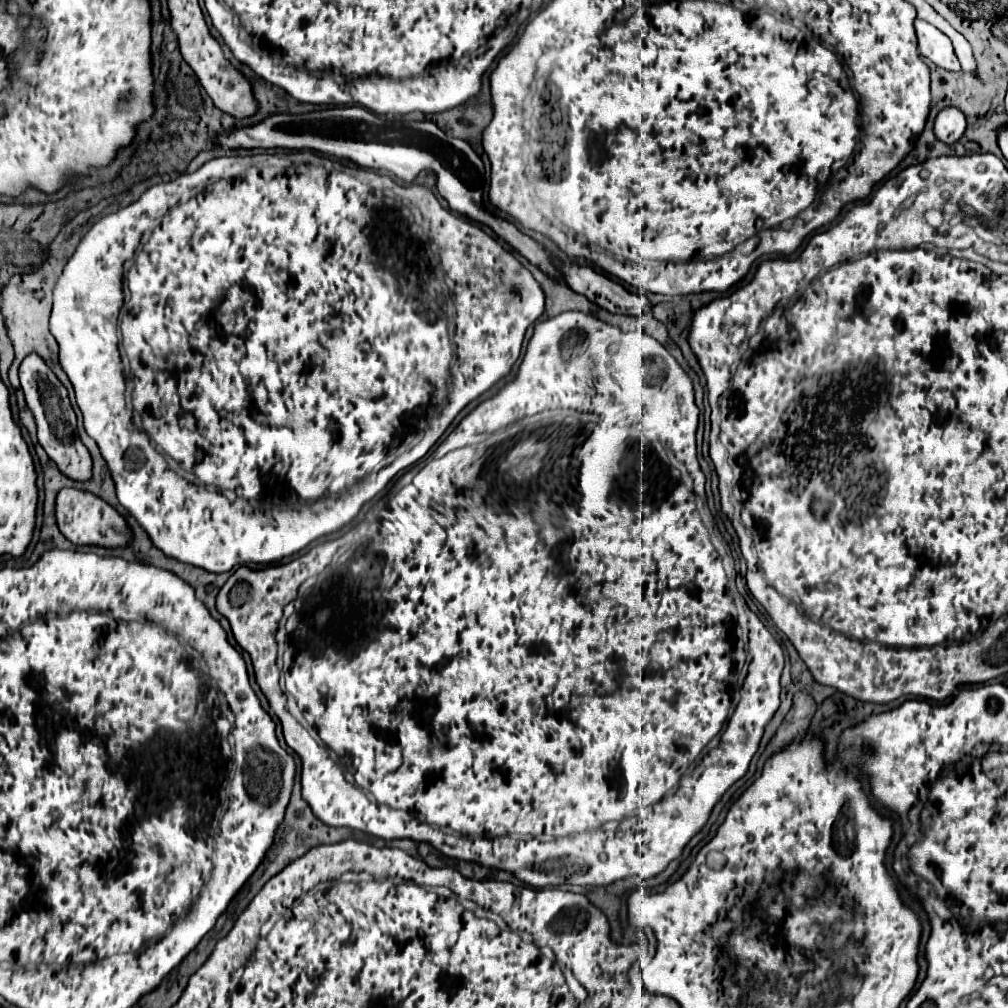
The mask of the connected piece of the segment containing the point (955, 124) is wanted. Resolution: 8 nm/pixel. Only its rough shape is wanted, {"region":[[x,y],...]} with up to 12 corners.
{"region":[[953,107],[935,119],[935,135],[955,145],[967,129],[965,115]]}

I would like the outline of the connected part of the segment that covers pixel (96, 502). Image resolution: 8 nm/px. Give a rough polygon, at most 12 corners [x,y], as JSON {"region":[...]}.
{"region":[[63,489],[57,525],[73,545],[119,549],[133,531],[103,499]]}

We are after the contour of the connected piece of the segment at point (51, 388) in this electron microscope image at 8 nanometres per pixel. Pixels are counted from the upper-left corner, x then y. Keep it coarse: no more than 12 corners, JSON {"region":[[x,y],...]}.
{"region":[[39,355],[19,367],[37,437],[59,471],[89,481],[65,385]]}

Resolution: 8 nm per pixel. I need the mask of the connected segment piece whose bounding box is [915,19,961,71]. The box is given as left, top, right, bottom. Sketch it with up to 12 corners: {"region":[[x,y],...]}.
{"region":[[915,21],[919,51],[937,67],[961,71],[947,35]]}

